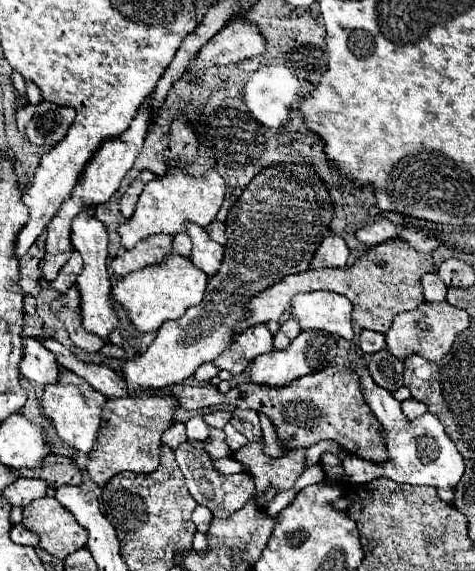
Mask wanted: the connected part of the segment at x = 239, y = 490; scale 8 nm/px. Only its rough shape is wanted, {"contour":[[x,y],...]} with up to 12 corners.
{"contour":[[185,440],[177,464],[197,504],[217,518],[251,498],[243,474],[217,472],[203,440]]}

